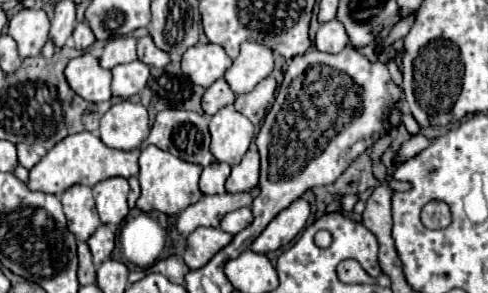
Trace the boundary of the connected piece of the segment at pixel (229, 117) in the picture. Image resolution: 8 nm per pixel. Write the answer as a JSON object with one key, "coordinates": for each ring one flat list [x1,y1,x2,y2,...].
{"coordinates":[[227,105,209,119,209,133,211,153,219,161,237,165,255,137,255,127,245,115,237,113,233,105]]}

